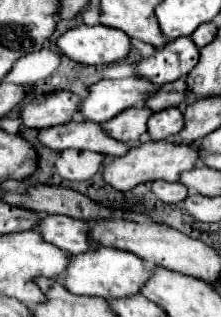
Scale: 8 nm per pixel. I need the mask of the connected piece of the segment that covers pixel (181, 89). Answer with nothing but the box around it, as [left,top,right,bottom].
[147,79,187,111]

